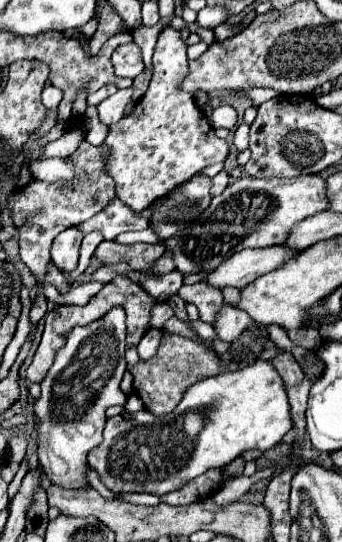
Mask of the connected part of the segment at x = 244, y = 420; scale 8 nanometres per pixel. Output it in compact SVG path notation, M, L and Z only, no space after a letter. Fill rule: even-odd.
M256 361L250 367L234 373L220 373L206 377L184 393L178 407L166 415L152 415L142 409L136 413L122 411L118 417L110 417L104 427L104 441L88 455L90 467L100 475L100 481L114 493L154 493L166 495L184 487L190 479L206 473L212 467L226 467L246 449L272 449L292 427L290 405L282 377L276 373L270 361Z

